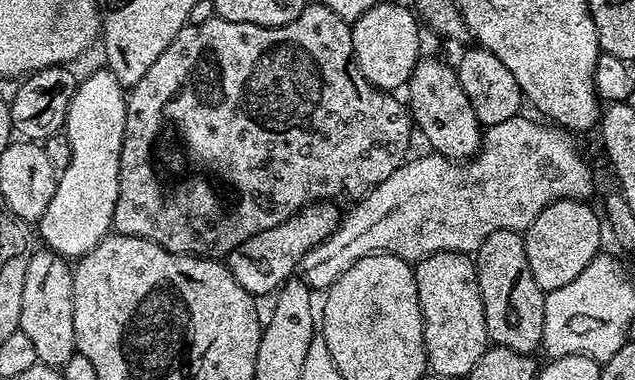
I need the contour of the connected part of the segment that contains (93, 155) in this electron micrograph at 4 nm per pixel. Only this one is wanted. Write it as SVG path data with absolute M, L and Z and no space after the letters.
M106 70L95 72L87 81L80 83L75 90L75 97L67 111L67 122L65 125L65 135L67 138L67 145L71 148L71 157L69 158L69 166L64 172L58 173L55 182L55 193L49 202L49 206L45 210L45 214L37 222L37 236L44 240L46 247L50 251L56 252L64 258L78 258L86 254L89 250L93 250L93 246L100 244L109 233L112 231L113 225L111 219L113 218L113 210L117 206L117 194L119 193L119 167L121 166L121 146L123 145L123 135L125 134L125 114L127 113L127 97L125 95L124 85L117 82L114 74Z

